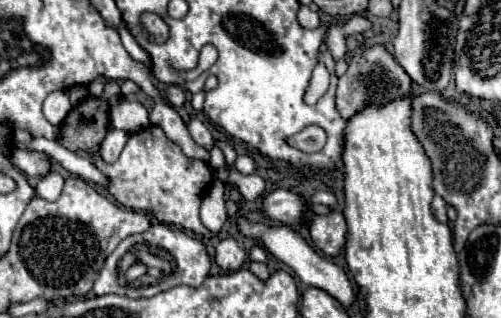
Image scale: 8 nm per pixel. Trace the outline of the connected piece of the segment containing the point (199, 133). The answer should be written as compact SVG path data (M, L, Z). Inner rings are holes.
M197 118L189 120L187 130L189 130L191 138L195 140L195 144L199 144L199 146L203 146L207 150L213 146L213 136L211 136L211 132L205 128L205 124L201 120L197 120Z

